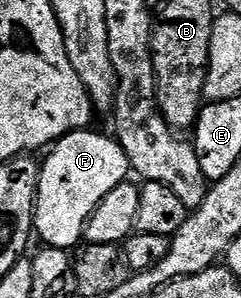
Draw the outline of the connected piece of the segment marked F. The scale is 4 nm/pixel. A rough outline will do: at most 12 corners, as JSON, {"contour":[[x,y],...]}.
{"contour":[[69,131],[40,163],[33,229],[72,251],[130,177],[116,137]]}

